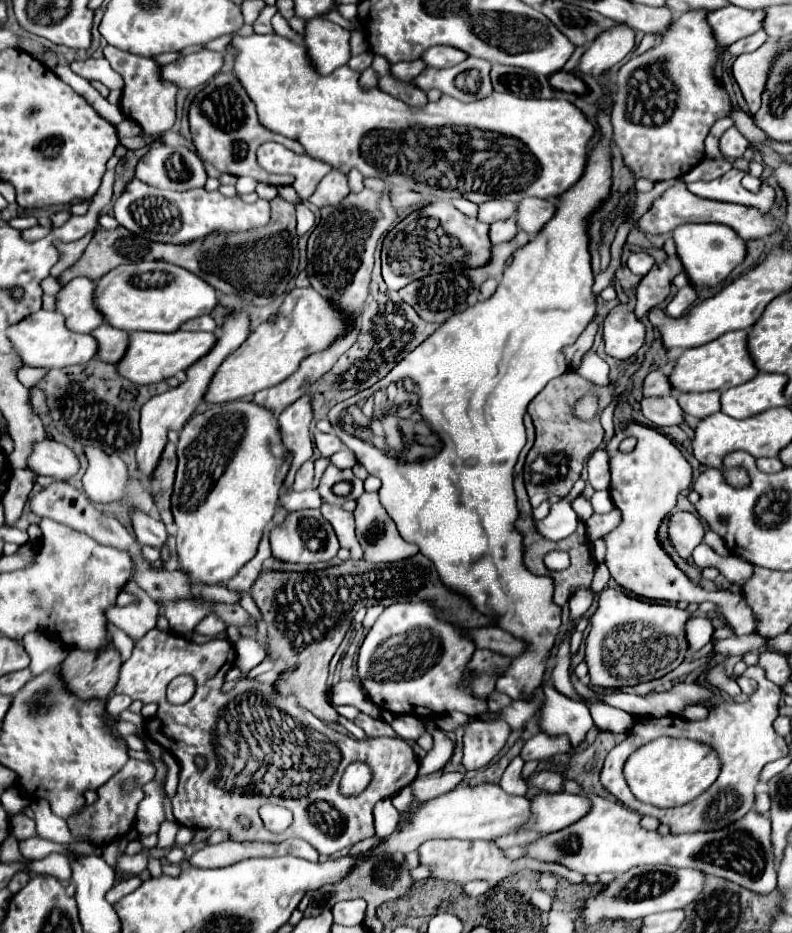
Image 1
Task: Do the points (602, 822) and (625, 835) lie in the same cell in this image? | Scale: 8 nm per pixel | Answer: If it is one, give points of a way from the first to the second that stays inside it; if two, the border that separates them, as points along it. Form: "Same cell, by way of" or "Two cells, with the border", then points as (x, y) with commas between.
Same cell, by way of (610, 836)

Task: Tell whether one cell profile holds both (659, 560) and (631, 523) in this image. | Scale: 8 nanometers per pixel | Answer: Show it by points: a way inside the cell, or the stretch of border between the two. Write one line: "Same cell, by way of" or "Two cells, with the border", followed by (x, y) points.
Same cell, by way of (646, 539)

